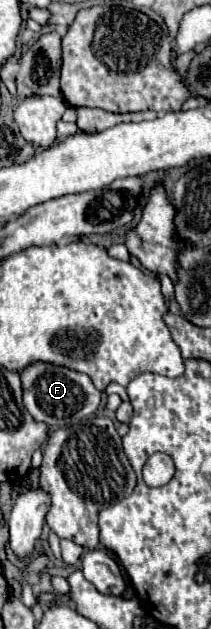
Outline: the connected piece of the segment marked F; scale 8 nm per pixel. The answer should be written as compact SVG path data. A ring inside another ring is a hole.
M38 362L36 366L28 366L22 374L22 392L24 392L24 406L36 422L44 422L50 428L64 428L82 422L86 416L94 414L100 406L100 390L92 384L86 374L64 370L62 366L44 366Z

